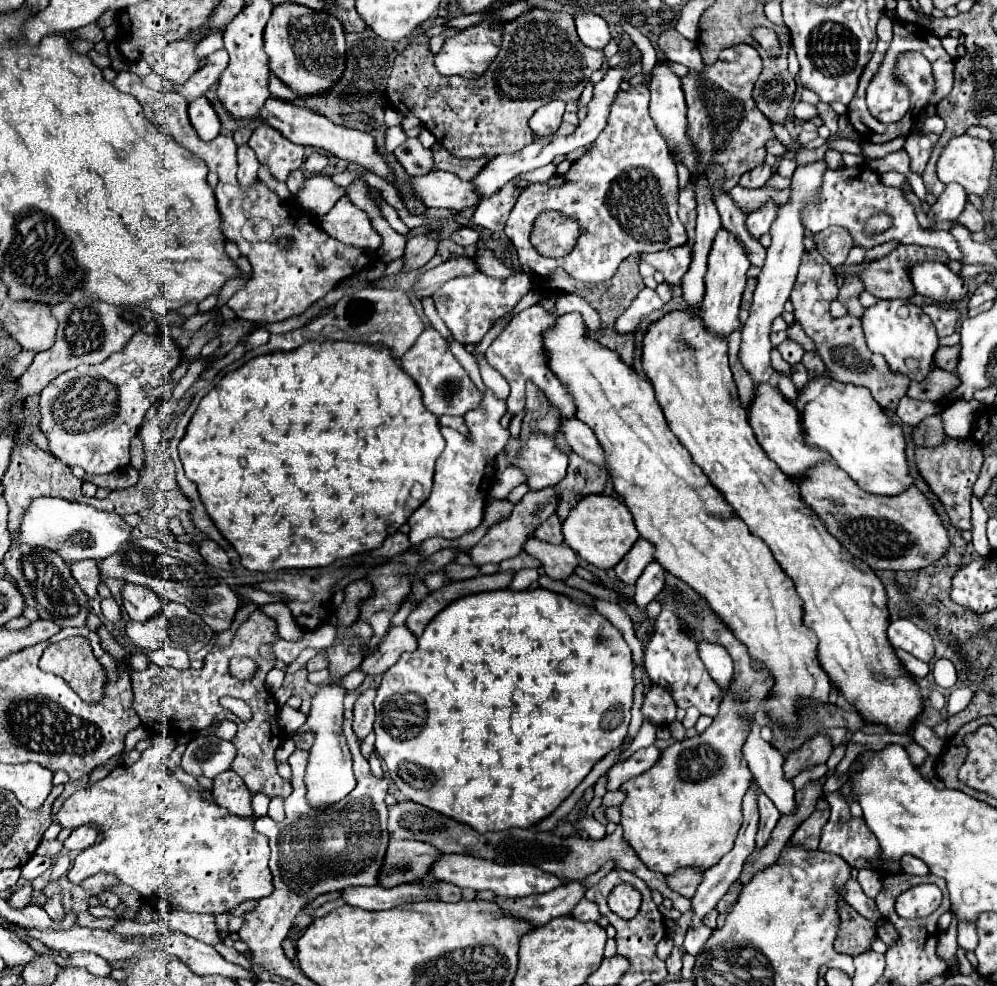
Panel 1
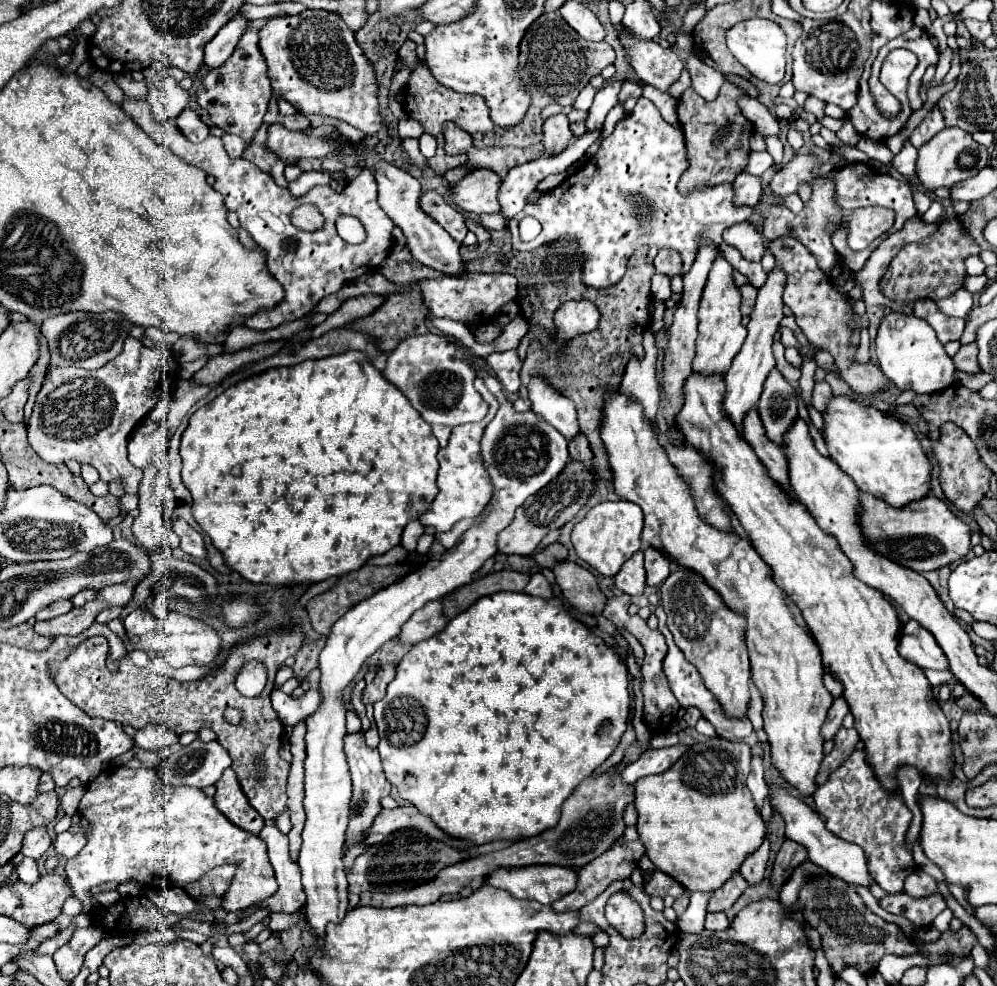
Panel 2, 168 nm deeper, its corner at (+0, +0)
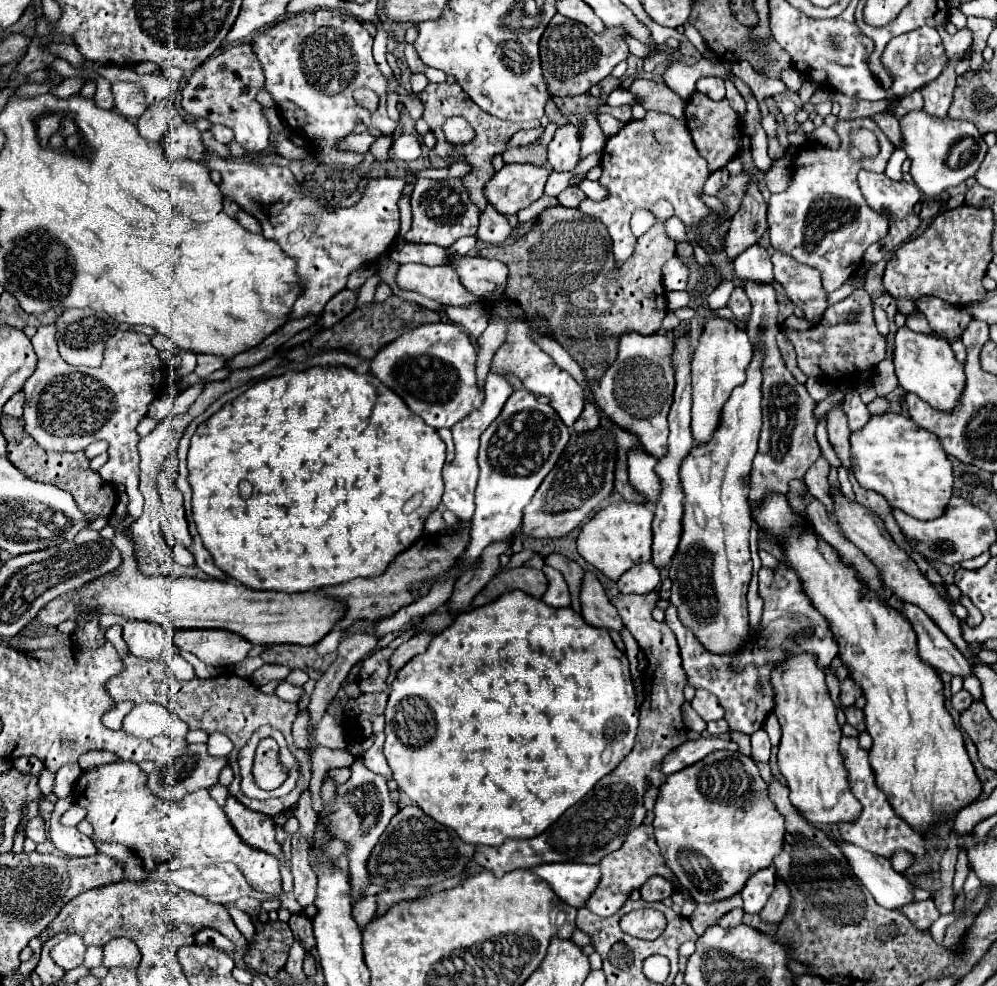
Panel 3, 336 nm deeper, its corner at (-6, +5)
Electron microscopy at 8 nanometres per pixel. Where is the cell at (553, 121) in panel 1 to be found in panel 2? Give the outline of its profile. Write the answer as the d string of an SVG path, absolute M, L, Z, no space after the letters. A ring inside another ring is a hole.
M563 113L551 115L543 123L543 147L551 153L561 153L565 149L567 139L573 137L569 129L569 119Z

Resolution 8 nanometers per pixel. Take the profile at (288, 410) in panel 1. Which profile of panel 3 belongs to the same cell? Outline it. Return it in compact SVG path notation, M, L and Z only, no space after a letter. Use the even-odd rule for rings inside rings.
M309 368L305 372L287 372L279 378L261 380L251 386L245 394L225 404L217 414L203 422L191 436L191 448L187 456L189 484L193 488L193 522L203 540L203 546L213 556L213 564L221 568L229 578L235 578L251 590L277 590L277 592L309 592L327 586L337 586L353 578L375 578L387 570L397 554L407 550L421 534L427 516L437 510L443 496L443 456L445 444L437 430L431 430L417 414L407 410L407 404L393 392L387 390L373 374L355 374L347 368ZM247 480L253 486L253 494L243 500L239 496L239 482ZM421 492L421 504L407 504L415 494Z

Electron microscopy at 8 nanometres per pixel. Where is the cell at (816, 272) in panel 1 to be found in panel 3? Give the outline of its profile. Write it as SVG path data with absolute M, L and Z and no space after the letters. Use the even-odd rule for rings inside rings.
M775 252L771 260L775 282L785 288L787 298L805 312L807 320L817 320L827 310L827 292L823 290L819 272L809 266L799 266L799 262L779 252Z

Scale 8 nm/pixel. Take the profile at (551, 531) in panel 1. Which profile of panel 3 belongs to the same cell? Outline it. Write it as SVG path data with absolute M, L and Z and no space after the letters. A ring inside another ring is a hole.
M551 554L549 558L545 558L545 564L557 568L557 570L563 574L563 578L565 578L565 582L567 582L567 586L569 586L571 598L573 598L571 608L573 608L575 612L581 612L579 590L581 590L581 582L583 582L583 574L585 574L585 570L583 570L577 562L569 560L569 558L561 556L561 554Z

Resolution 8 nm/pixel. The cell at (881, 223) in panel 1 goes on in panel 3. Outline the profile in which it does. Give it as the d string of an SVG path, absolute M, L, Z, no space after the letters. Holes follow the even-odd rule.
M855 118L855 120L837 120L835 132L841 140L837 150L831 150L825 144L805 142L793 154L793 174L789 180L789 188L781 194L771 194L767 220L769 220L769 236L771 246L783 254L789 254L799 264L807 264L821 272L825 292L833 292L841 288L863 264L865 250L883 238L889 230L887 218L883 214L875 214L857 184L857 174L865 169L883 173L887 160L895 146L883 134L883 130L871 118ZM851 128L869 128L875 132L881 152L874 158L851 160L849 156L849 130Z

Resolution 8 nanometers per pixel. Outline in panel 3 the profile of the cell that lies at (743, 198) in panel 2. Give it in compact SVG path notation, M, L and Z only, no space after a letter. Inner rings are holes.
M751 182L743 198L743 206L731 218L731 228L725 236L727 260L733 262L743 250L757 244L763 238L765 230L767 230L767 204L757 184Z

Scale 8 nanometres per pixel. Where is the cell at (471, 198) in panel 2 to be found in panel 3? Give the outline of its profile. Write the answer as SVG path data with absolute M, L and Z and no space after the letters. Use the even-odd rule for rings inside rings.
M507 164L489 180L485 196L501 214L517 214L543 196L551 170L535 164Z

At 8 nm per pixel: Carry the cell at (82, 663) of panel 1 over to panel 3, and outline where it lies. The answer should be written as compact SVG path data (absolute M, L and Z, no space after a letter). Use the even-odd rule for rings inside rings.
M129 654L125 658L125 670L111 678L107 682L107 692L111 694L111 698L115 702L123 702L123 700L131 700L135 704L141 702L157 702L161 706L165 706L169 712L173 712L175 716L179 716L183 722L187 722L189 730L203 730L207 734L213 732L221 732L225 734L231 742L233 742L233 752L229 754L229 766L235 772L235 778L229 786L229 794L233 798L237 798L237 802L243 802L245 808L267 814L267 816L275 816L279 812L287 812L295 806L295 802L299 800L299 796L309 788L309 784L299 790L295 788L291 794L287 794L285 798L271 798L271 800L249 800L247 796L241 794L239 790L239 766L237 766L237 752L247 744L247 740L251 738L251 734L265 724L275 726L277 730L283 732L283 736L287 738L287 744L291 746L291 752L299 758L299 764L303 766L303 778L311 776L311 756L307 754L307 750L301 750L295 746L293 736L291 736L291 724L299 712L297 702L285 702L277 696L267 696L261 690L257 690L249 680L239 678L239 676L215 676L209 680L199 680L193 678L189 682L181 682L177 680L173 674L161 674L161 666L157 662L143 662L141 658L135 658L133 654Z

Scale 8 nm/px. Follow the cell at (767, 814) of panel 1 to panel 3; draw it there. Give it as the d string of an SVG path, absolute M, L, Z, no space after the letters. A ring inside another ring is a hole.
M769 866L767 870L761 870L759 874L753 874L749 878L747 886L741 892L743 910L749 912L749 914L757 914L765 906L773 888L775 888L775 870L773 870L773 866Z

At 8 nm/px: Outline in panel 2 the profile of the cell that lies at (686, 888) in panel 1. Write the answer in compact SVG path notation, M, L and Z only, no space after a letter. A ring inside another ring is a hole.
M655 871L653 873L653 877L651 877L651 881L649 883L645 883L645 891L647 891L647 895L657 895L657 897L667 897L667 895L671 895L671 897L681 897L683 893L687 893L687 889L681 885L681 883L677 883L673 877L669 877L669 875L665 875L663 871Z

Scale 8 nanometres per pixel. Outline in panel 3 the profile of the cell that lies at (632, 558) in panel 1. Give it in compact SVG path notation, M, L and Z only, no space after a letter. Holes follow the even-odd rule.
M647 562L647 564L639 564L627 570L619 578L617 588L621 594L647 594L657 588L659 580L661 580L659 570L651 562Z

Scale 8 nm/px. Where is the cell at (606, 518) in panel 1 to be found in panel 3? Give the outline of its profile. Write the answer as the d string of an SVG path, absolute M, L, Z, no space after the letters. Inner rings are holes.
M613 502L607 508L599 510L579 532L577 552L595 566L609 580L619 580L623 572L639 562L651 560L651 520L653 510L649 506L629 504L629 502Z

